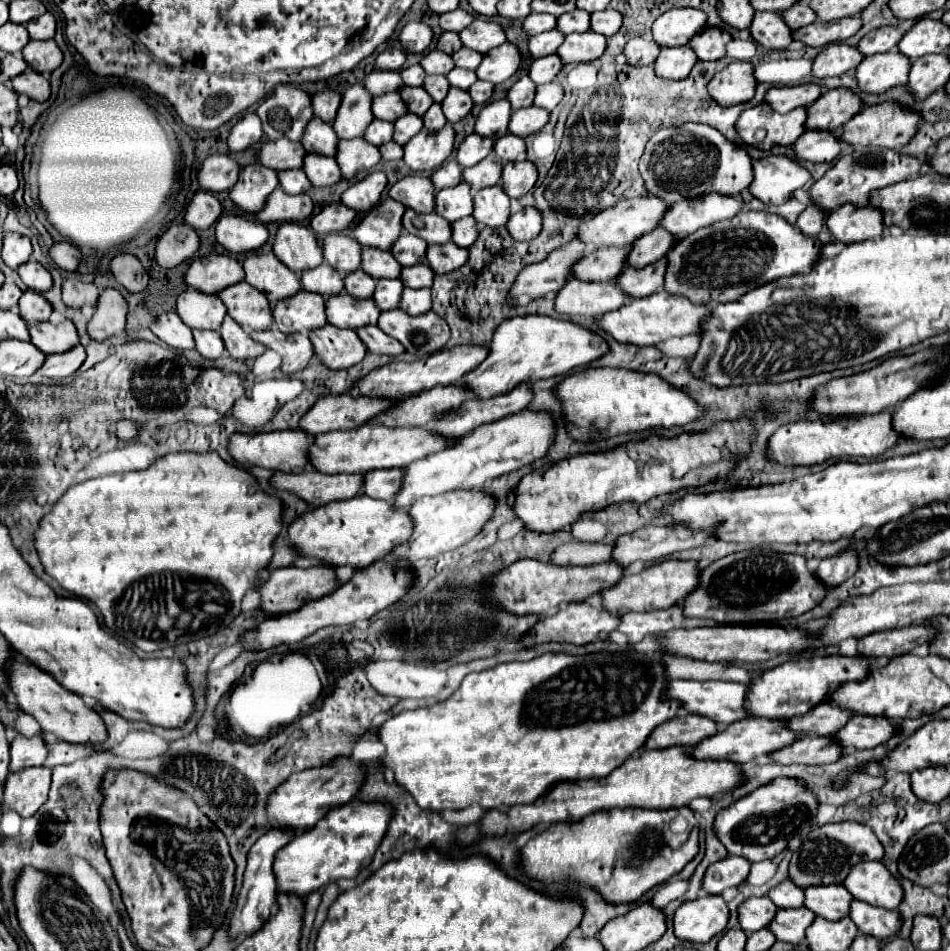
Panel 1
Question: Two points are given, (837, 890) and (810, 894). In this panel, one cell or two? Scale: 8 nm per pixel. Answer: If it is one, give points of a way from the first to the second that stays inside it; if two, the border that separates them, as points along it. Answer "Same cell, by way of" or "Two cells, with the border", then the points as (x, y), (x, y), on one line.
Same cell, by way of (823, 892)

